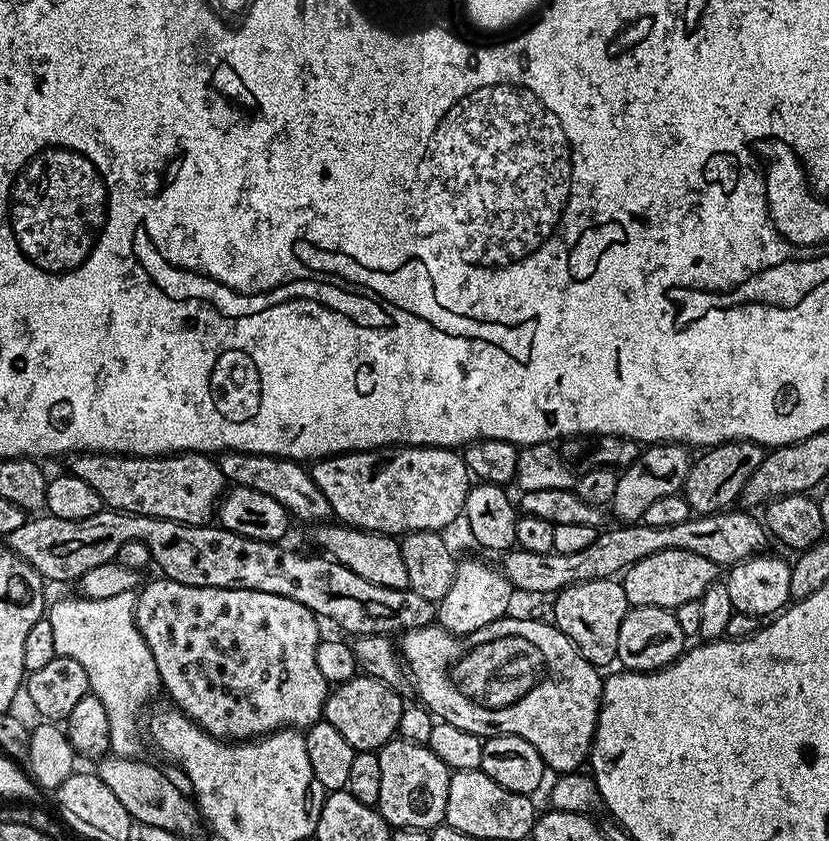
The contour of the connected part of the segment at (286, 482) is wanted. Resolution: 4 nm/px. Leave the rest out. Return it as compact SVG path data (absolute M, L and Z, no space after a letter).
M226 452L219 457L218 463L229 485L250 487L251 490L268 494L297 521L305 520L308 526L316 526L332 516L332 507L330 502L326 502L326 494L318 490L311 471L303 463L284 460L280 456L263 456L253 452Z

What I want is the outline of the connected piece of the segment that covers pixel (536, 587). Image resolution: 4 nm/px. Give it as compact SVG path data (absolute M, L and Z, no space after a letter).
M725 510L716 512L712 516L693 515L680 525L650 526L639 522L623 523L621 526L616 526L618 528L605 527L596 535L590 546L574 553L551 551L546 554L530 554L530 550L516 548L503 553L502 571L513 589L555 594L572 584L581 584L584 580L619 577L642 558L671 548L702 554L702 558L710 558L718 566L741 564L748 557L761 555L767 549L764 547L767 546L768 540L770 541L770 533L757 517L756 520L752 517L755 515L751 511L736 511Z

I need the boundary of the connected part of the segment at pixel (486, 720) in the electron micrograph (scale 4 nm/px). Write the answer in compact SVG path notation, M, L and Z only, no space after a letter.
M501 618L491 620L486 626L474 630L468 636L459 638L452 635L446 629L439 626L429 626L419 628L417 632L411 633L412 657L406 660L406 668L412 671L412 676L416 679L416 690L420 694L419 703L427 708L429 712L435 714L443 723L453 724L470 734L481 738L490 736L521 736L526 738L538 750L538 754L544 759L545 765L552 768L556 774L575 773L580 763L587 761L590 756L592 741L596 735L596 719L600 717L600 701L604 695L604 680L599 676L597 665L592 664L580 653L580 649L573 644L566 633L560 631L555 623L543 624L540 620L508 620Z

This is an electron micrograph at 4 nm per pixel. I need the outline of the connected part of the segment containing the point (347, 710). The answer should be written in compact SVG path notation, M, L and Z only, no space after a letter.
M357 674L353 680L337 684L328 693L324 704L323 719L357 752L376 752L397 735L400 719L406 707L400 701L397 689L391 684L384 684L367 674Z

